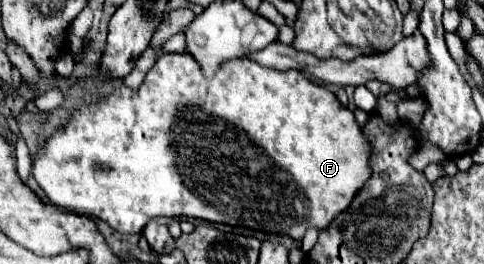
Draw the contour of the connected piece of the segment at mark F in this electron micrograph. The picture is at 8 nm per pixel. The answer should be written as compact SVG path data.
M181 53L181 55L163 55L147 73L143 85L137 91L129 89L127 85L121 85L119 89L113 91L113 95L109 95L101 103L83 105L79 111L75 111L71 121L51 139L47 139L47 143L39 149L37 159L33 163L33 177L37 179L37 183L47 193L53 205L67 211L93 215L111 225L119 233L139 233L147 225L147 221L155 217L193 217L211 223L225 223L235 227L247 227L253 231L287 235L293 237L295 241L301 241L309 227L325 229L327 225L331 225L331 221L337 217L339 211L351 205L355 193L365 185L367 177L371 177L369 159L371 159L371 145L367 145L367 139L363 137L363 131L355 121L353 113L347 107L343 107L341 101L329 89L311 83L303 73L267 69L261 67L259 63L253 65L253 61L247 61L245 69L243 65L239 65L239 61L235 61L235 65L227 63L227 67L221 67L217 77L213 77L213 81L207 81L201 75L201 69L193 61L193 57Z

